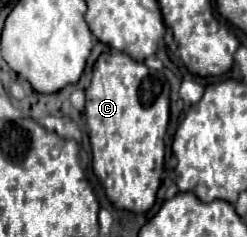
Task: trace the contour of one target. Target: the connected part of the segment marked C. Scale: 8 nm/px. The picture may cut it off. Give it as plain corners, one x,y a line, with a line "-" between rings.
102,53
94,65
92,83
86,89
84,117
92,145
92,171
96,177
106,177
104,189
108,199
126,211
148,211
156,201
160,187
160,173
164,165
164,135
170,119
170,87
160,71
148,69
144,63
134,61
126,53

